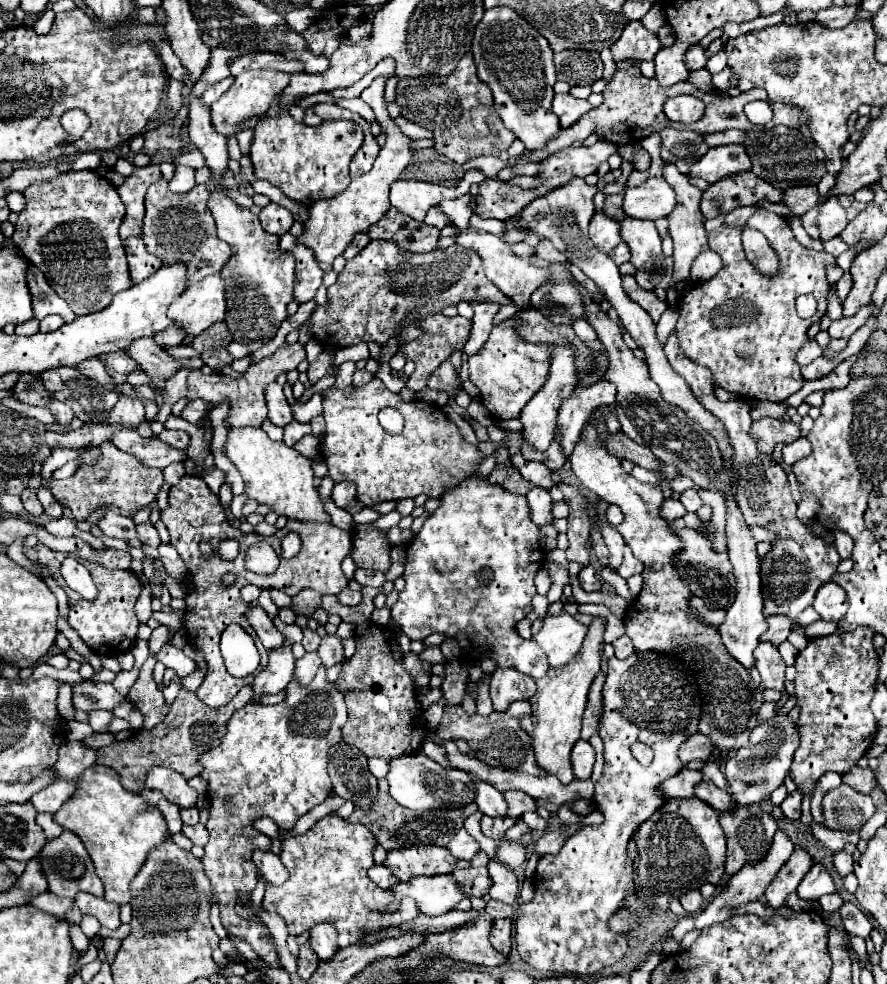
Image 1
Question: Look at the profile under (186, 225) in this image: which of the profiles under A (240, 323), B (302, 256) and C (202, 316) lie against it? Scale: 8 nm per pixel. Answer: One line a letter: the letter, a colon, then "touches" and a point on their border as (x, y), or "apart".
A: touches (217, 234)
B: apart
C: touches (205, 276)

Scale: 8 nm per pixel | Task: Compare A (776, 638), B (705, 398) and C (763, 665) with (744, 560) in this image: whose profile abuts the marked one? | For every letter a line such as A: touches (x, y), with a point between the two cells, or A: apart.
A: touches (765, 630)
B: touches (760, 588)
C: touches (753, 654)

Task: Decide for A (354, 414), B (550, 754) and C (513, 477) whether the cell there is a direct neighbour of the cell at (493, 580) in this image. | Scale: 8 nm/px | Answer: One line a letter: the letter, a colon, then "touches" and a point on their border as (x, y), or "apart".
A: touches (456, 485)
B: touches (544, 675)
C: touches (505, 487)

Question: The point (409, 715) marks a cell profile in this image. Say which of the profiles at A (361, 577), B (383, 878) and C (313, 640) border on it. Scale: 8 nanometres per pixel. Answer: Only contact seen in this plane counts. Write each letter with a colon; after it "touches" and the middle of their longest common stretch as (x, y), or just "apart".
A: touches (374, 587)
B: apart
C: apart

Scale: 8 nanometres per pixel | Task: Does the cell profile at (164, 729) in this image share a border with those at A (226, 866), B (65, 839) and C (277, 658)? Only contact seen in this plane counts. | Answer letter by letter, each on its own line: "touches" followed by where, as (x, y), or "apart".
A: touches (221, 738)
B: apart
C: touches (252, 691)

